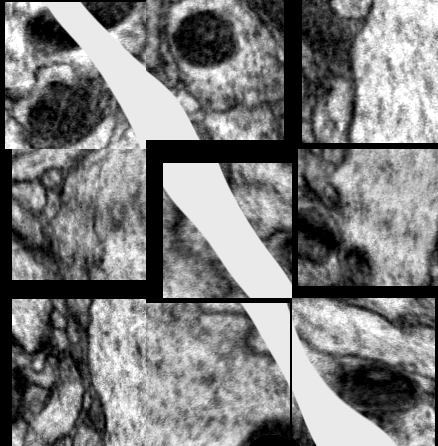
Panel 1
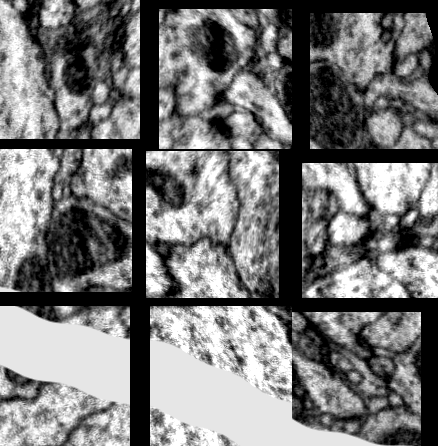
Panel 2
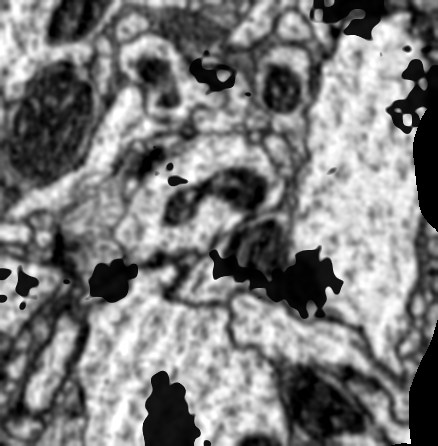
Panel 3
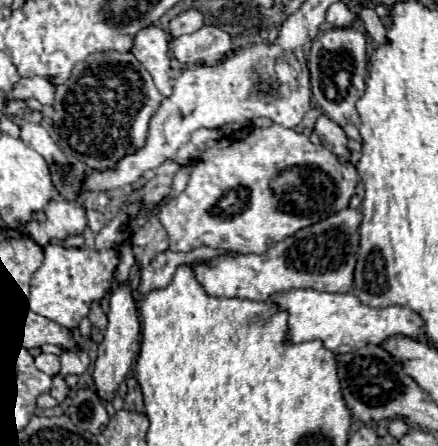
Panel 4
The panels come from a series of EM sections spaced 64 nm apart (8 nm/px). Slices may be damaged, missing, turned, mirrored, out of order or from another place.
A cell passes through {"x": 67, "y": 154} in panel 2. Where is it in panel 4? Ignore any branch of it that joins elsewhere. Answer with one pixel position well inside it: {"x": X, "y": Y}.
{"x": 333, "y": 138}

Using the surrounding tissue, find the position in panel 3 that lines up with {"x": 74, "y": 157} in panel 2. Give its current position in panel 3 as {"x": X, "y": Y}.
{"x": 283, "y": 169}

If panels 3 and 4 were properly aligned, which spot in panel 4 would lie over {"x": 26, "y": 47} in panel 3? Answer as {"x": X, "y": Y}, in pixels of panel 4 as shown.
{"x": 61, "y": 41}

